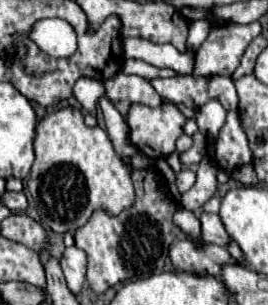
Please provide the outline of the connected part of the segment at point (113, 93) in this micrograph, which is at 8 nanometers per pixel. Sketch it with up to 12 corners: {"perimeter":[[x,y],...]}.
{"perimeter":[[137,75],[103,81],[105,95],[127,119],[135,103],[161,105],[161,95]]}

